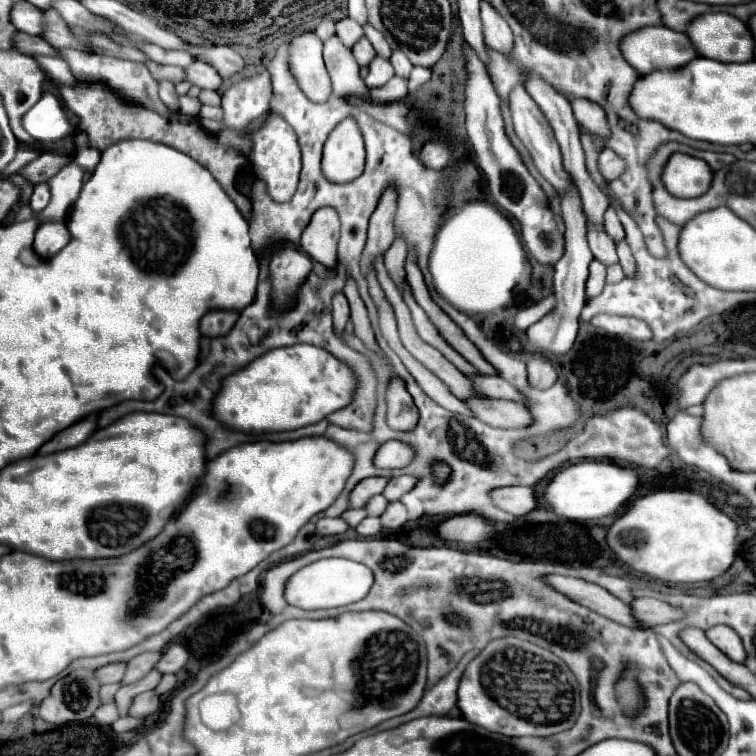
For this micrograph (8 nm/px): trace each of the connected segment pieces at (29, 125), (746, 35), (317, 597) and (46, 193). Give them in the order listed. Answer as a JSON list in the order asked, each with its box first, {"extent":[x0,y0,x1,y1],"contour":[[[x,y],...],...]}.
[{"extent":[23,93,73,141],"contour":[[[43,93],[39,103],[23,115],[23,129],[37,141],[57,141],[73,133],[67,113],[61,113],[61,101],[55,93]]]},{"extent":[685,13,753,63],"contour":[[[703,13],[687,23],[685,35],[689,35],[695,51],[701,57],[715,59],[721,63],[745,63],[753,59],[753,37],[745,25],[745,21],[729,15],[729,13]]]},{"extent":[285,559,373,609],"contour":[[[319,559],[299,569],[295,575],[291,575],[291,579],[287,579],[285,599],[289,605],[299,609],[331,609],[363,599],[371,585],[373,573],[369,567],[349,559]]]},{"extent":[31,183,51,211],"contour":[[[37,183],[37,185],[33,187],[31,199],[35,199],[35,209],[37,209],[37,211],[41,211],[41,209],[49,203],[50,198],[51,193],[47,183]]]}]

